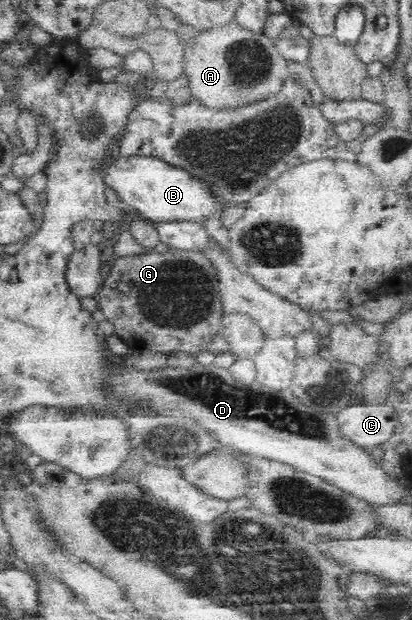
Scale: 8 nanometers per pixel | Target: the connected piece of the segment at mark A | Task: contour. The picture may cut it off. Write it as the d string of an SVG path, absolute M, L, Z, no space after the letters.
M235 19L225 26L200 31L185 49L185 72L190 80L191 97L200 99L207 107L241 106L241 102L255 103L277 95L282 83L290 76L288 61L279 54L274 41L265 33L254 33L243 28Z

